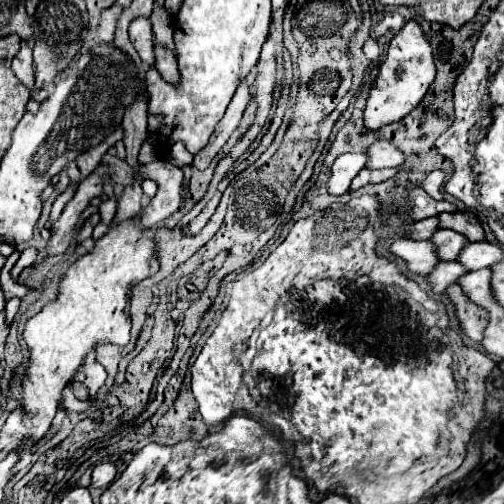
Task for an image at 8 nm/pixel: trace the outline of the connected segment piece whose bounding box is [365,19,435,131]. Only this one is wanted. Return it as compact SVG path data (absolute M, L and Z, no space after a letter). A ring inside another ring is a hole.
M411 19L405 23L405 27L391 39L387 57L379 69L379 75L375 79L375 85L369 93L367 107L365 107L365 127L377 131L383 125L389 125L393 121L403 119L409 111L413 111L423 95L427 93L429 85L435 79L435 59L433 59L433 49L421 29L421 25ZM397 69L403 73L399 75Z

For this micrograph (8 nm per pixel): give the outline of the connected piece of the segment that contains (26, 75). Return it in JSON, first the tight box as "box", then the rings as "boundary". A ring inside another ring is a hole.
{"box":[13,41,33,89],"boundary":[[[27,41],[21,43],[19,53],[13,57],[13,73],[17,75],[17,79],[21,79],[23,85],[27,85],[29,89],[33,89],[33,49]]]}

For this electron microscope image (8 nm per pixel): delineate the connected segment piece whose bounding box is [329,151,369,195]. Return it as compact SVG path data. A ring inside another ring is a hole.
M367 151L365 153L345 153L337 157L331 169L331 177L329 177L329 193L341 195L349 191L353 177L357 177L357 173L365 167L367 159L369 159Z

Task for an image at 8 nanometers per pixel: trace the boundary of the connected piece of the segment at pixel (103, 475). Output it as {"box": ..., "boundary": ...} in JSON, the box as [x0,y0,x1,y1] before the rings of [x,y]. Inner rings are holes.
{"box":[91,463,117,489],"boundary":[[[101,463],[93,469],[91,487],[93,489],[107,489],[113,483],[115,475],[117,475],[117,467],[113,463]]]}

